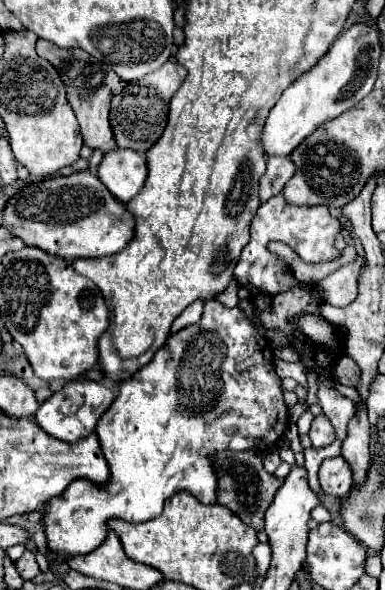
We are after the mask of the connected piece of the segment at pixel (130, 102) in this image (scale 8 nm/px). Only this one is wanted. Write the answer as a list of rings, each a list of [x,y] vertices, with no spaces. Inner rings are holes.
[[[167,61],[159,71],[145,75],[139,81],[127,83],[127,87],[117,93],[111,101],[111,129],[115,135],[117,147],[129,147],[137,153],[147,153],[149,147],[161,137],[167,115],[169,115],[169,103],[171,97],[177,93],[181,83],[185,81],[185,67],[181,67],[175,61]]]

